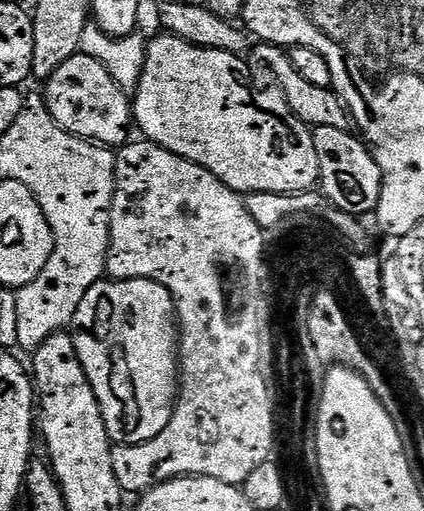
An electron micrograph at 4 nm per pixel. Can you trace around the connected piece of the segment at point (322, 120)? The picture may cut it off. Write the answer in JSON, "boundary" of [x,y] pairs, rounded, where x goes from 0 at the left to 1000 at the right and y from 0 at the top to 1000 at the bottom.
{"boundary":[[[604,82],[585,98],[578,121],[604,157],[623,155],[630,162],[651,162],[658,168],[656,184],[675,194],[686,219],[722,249],[736,252],[764,249],[767,252],[804,252],[807,256],[830,254],[828,223],[818,219],[809,196],[790,184],[781,170],[738,166],[729,159],[712,155],[710,143],[700,143],[700,135],[691,135],[686,110],[670,94],[649,92],[639,84]]]}

